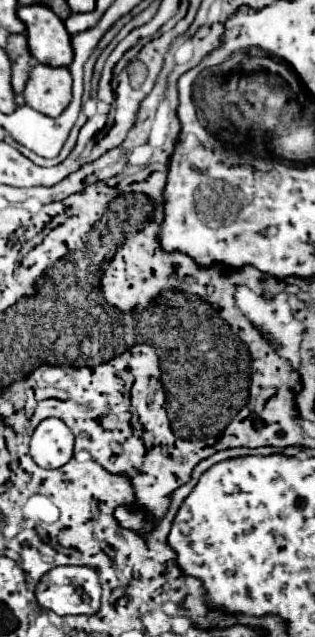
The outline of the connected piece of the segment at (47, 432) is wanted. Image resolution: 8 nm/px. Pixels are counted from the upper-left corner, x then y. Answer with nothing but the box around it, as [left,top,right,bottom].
[31,418,73,468]

